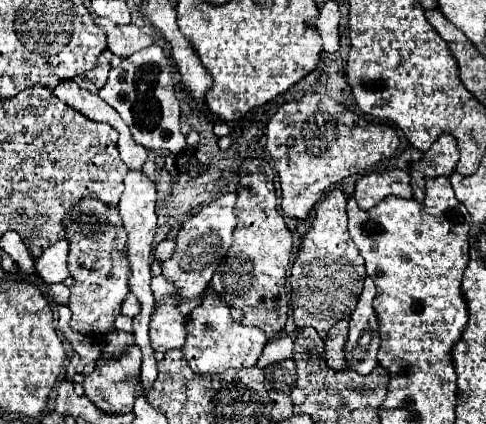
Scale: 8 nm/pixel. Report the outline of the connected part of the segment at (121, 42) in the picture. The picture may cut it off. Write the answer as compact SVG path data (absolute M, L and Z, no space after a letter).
M96 19L98 25L104 25L106 29L106 37L108 37L108 49L126 59L132 53L136 53L138 49L144 49L148 45L154 43L154 39L150 35L146 35L142 29L138 29L136 25L116 25L110 19Z

